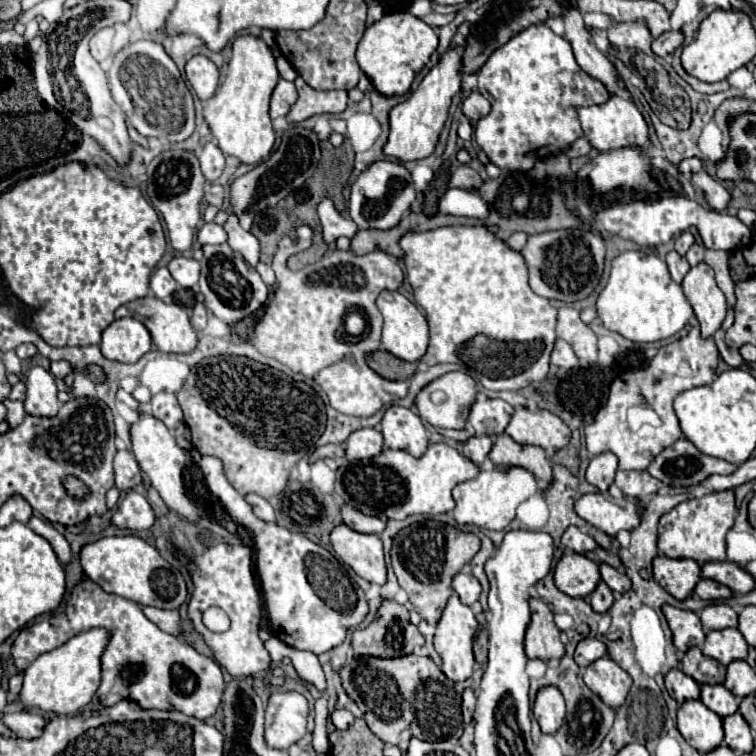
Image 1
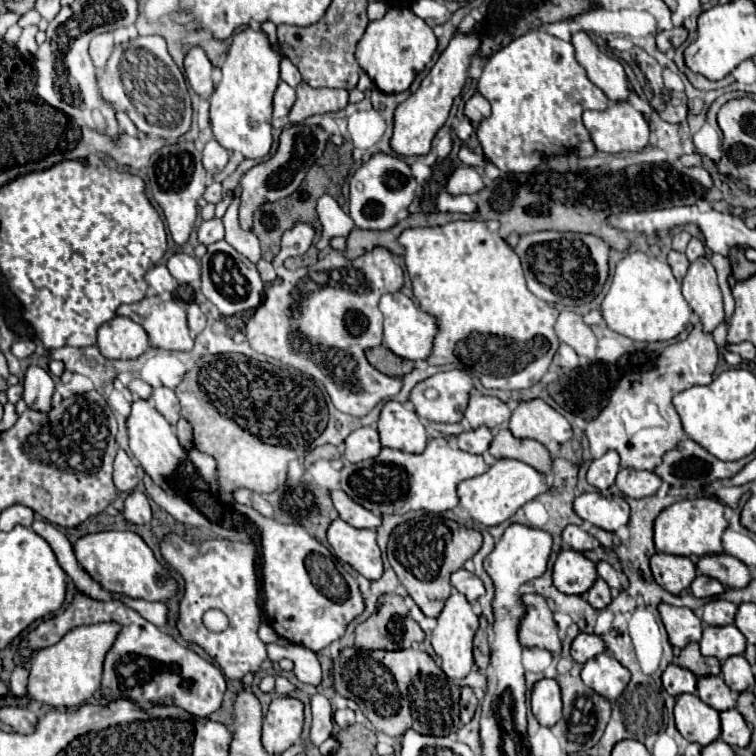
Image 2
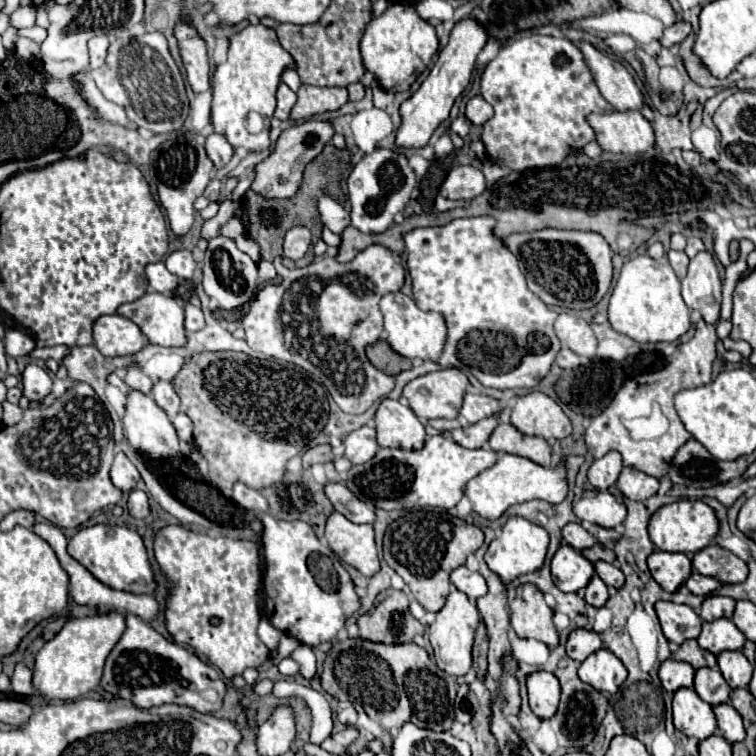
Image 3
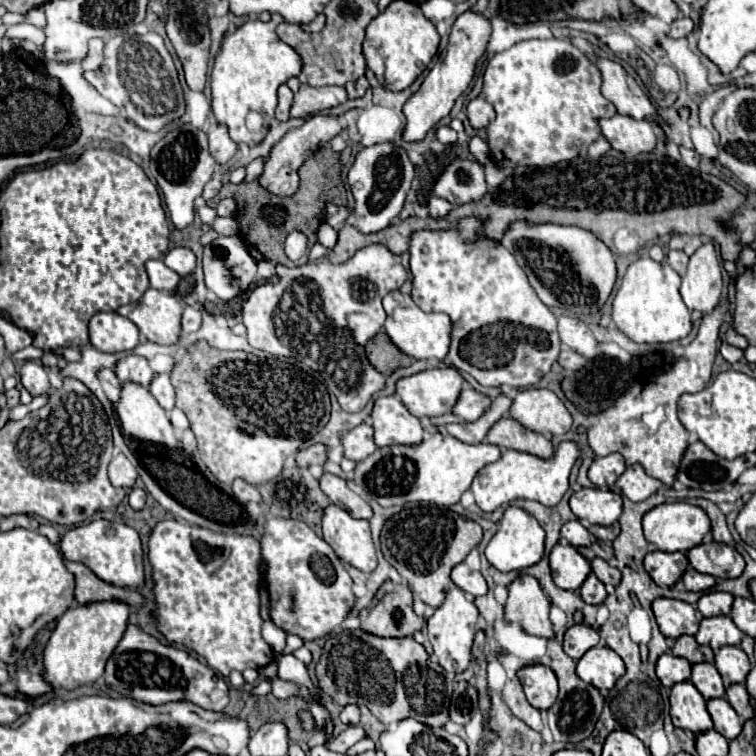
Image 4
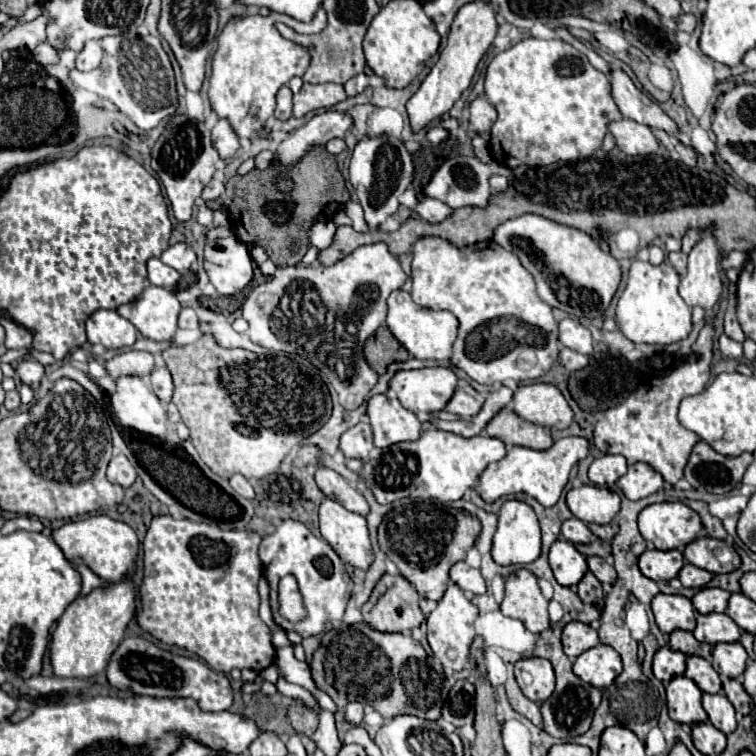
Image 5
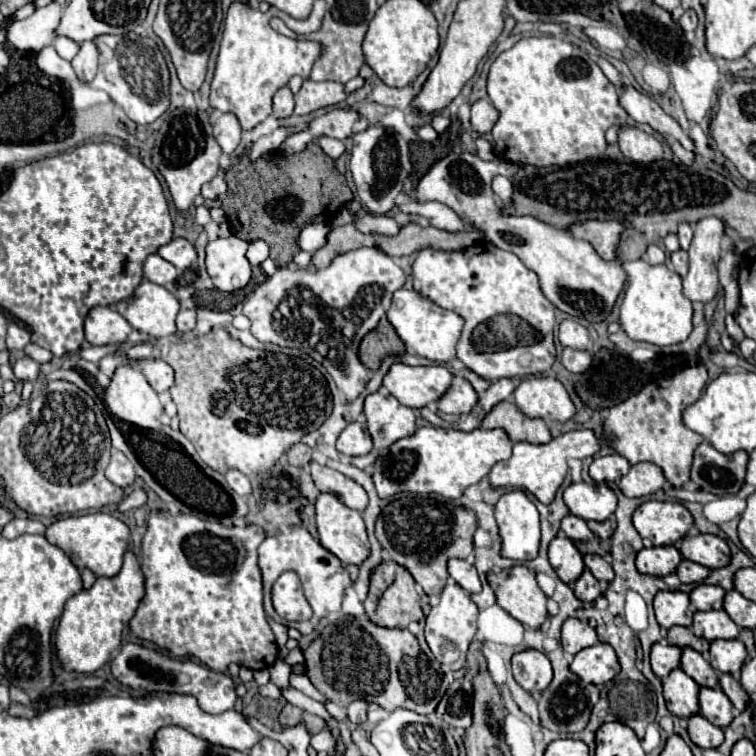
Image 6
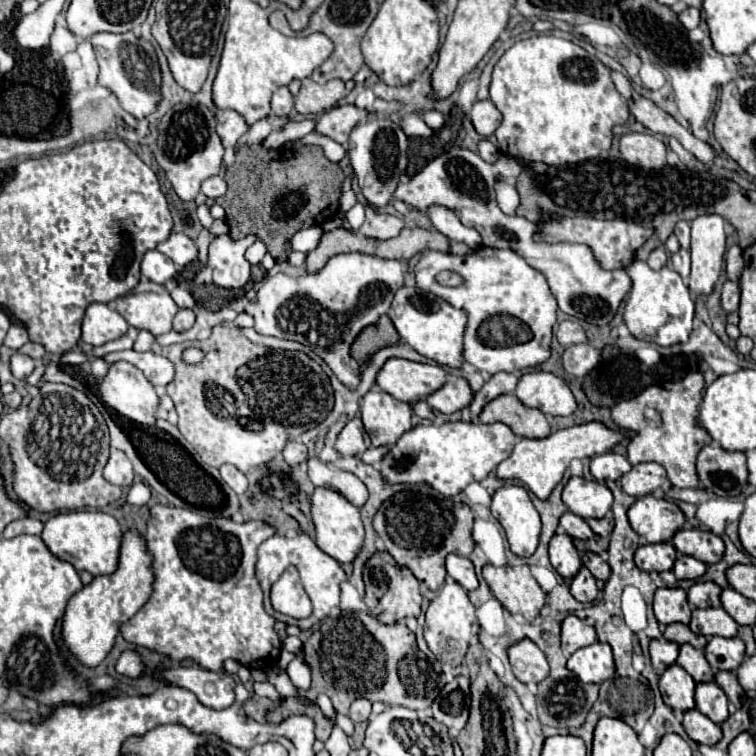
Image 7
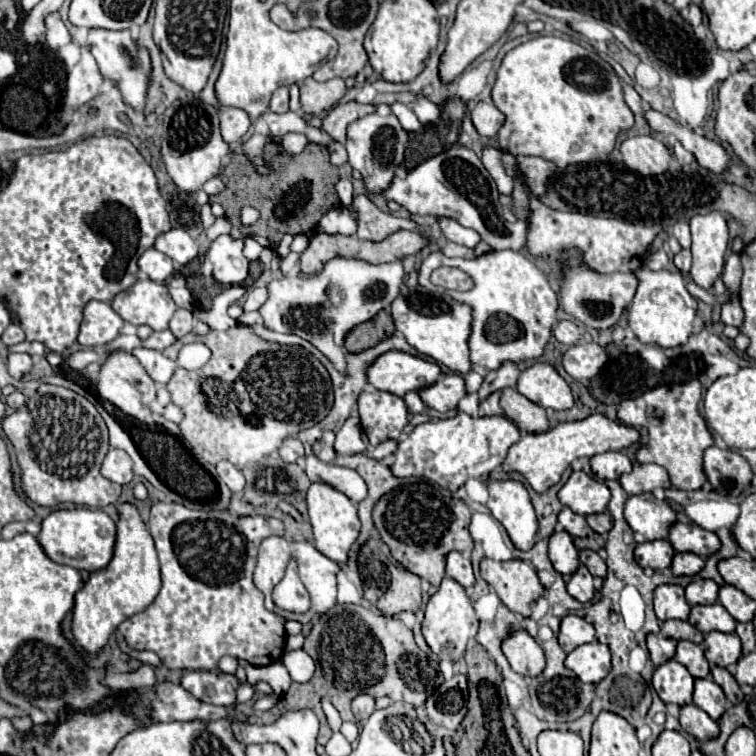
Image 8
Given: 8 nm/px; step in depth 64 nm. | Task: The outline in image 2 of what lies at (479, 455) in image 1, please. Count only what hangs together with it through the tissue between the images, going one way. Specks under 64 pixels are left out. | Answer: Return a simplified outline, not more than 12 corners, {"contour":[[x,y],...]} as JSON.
{"contour":[[470,430],[456,438],[460,450],[484,454],[492,430]]}

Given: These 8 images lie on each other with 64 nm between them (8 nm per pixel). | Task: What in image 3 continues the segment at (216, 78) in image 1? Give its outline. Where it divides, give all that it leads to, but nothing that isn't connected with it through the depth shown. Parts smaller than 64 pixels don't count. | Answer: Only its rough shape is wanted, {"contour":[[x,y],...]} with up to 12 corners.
{"contour":[[190,24],[176,38],[192,90],[210,90],[210,62],[204,40]]}

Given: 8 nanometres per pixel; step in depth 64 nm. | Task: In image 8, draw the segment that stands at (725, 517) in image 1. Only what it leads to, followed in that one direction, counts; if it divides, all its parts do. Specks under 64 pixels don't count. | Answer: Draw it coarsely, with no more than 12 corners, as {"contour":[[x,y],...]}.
{"contour":[[652,494],[630,496],[626,522],[646,540],[668,538],[676,510]]}

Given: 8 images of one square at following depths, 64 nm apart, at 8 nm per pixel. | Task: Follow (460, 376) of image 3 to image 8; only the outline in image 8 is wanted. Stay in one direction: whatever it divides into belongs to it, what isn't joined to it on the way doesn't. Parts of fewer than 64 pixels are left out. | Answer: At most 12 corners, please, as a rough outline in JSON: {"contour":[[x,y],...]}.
{"contour":[[396,350],[368,370],[372,386],[400,398],[436,384],[444,372]]}

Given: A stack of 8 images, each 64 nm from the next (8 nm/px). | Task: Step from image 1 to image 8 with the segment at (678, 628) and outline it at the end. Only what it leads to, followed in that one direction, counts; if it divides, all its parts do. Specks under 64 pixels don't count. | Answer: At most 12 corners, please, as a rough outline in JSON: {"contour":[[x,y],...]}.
{"contour":[[662,584],[654,590],[658,620],[688,620],[684,588]]}

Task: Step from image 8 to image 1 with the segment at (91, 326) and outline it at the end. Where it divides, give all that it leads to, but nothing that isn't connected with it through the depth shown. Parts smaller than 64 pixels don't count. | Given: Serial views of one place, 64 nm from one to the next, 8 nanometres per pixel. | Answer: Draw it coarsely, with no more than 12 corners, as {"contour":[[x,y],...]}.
{"contour":[[136,318],[114,320],[102,334],[108,360],[132,364],[152,350]]}

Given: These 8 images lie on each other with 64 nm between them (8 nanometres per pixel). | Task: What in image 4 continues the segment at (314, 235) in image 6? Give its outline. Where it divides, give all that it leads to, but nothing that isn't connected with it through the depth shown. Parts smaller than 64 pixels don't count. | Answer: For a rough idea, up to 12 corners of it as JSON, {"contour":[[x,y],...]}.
{"contour":[[324,222],[318,230],[318,242],[334,248],[338,232]]}

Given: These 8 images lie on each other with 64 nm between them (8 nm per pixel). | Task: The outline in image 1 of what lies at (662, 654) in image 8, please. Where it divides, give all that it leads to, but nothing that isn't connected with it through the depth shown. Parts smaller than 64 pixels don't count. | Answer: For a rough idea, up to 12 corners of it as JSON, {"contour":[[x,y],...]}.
{"contour":[[672,668],[666,690],[678,704],[698,700],[702,688]]}

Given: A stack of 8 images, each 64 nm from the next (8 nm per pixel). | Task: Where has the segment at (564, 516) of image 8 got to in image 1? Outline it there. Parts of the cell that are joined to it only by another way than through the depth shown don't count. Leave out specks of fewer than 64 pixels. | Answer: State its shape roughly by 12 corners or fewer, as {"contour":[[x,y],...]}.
{"contour":[[576,526],[564,532],[568,550],[586,554],[598,548],[594,538]]}

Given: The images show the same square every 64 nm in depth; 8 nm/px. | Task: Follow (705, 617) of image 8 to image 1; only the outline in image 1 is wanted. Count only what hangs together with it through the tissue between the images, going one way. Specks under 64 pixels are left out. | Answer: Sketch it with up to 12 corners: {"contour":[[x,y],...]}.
{"contour":[[734,628],[712,630],[702,652],[728,666],[746,660],[748,644]]}

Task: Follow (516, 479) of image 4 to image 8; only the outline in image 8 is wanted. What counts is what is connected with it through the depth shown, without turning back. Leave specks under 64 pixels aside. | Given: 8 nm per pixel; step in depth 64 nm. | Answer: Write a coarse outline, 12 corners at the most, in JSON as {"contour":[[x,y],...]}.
{"contour":[[602,414],[522,434],[502,470],[544,494],[574,458],[620,450],[638,430]]}

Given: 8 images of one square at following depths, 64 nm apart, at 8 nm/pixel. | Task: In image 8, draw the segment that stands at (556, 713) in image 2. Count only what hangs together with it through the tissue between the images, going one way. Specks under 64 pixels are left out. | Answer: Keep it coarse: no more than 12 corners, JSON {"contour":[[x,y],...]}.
{"contour":[[526,630],[502,644],[514,672],[534,678],[546,668],[544,650]]}

